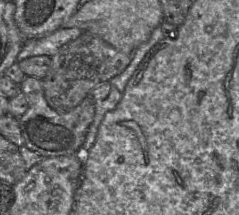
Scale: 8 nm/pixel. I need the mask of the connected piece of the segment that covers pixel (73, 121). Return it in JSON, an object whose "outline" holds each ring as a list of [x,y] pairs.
{"outline":[[[26,76],[19,84],[28,101],[27,110],[18,118],[24,142],[29,149],[42,157],[54,157],[77,153],[84,143],[88,128],[93,121],[95,103],[86,97],[80,104],[67,112],[59,112],[47,103],[42,79]]]}

